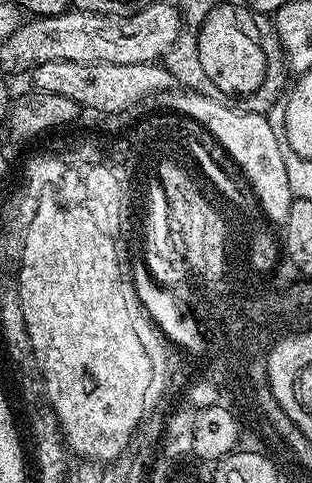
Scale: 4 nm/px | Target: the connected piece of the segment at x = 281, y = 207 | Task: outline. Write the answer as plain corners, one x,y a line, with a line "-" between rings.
194,96
188,102
190,114
202,114
201,125
210,129
209,136
213,141
221,143
232,158
238,158
244,168
246,184
254,193
258,206
271,223
285,224
288,220
288,208
294,203
294,193
288,184
286,172
286,157
284,150
278,144
278,138
269,120
262,114
257,114
257,109
233,110
224,104
207,103
201,97

